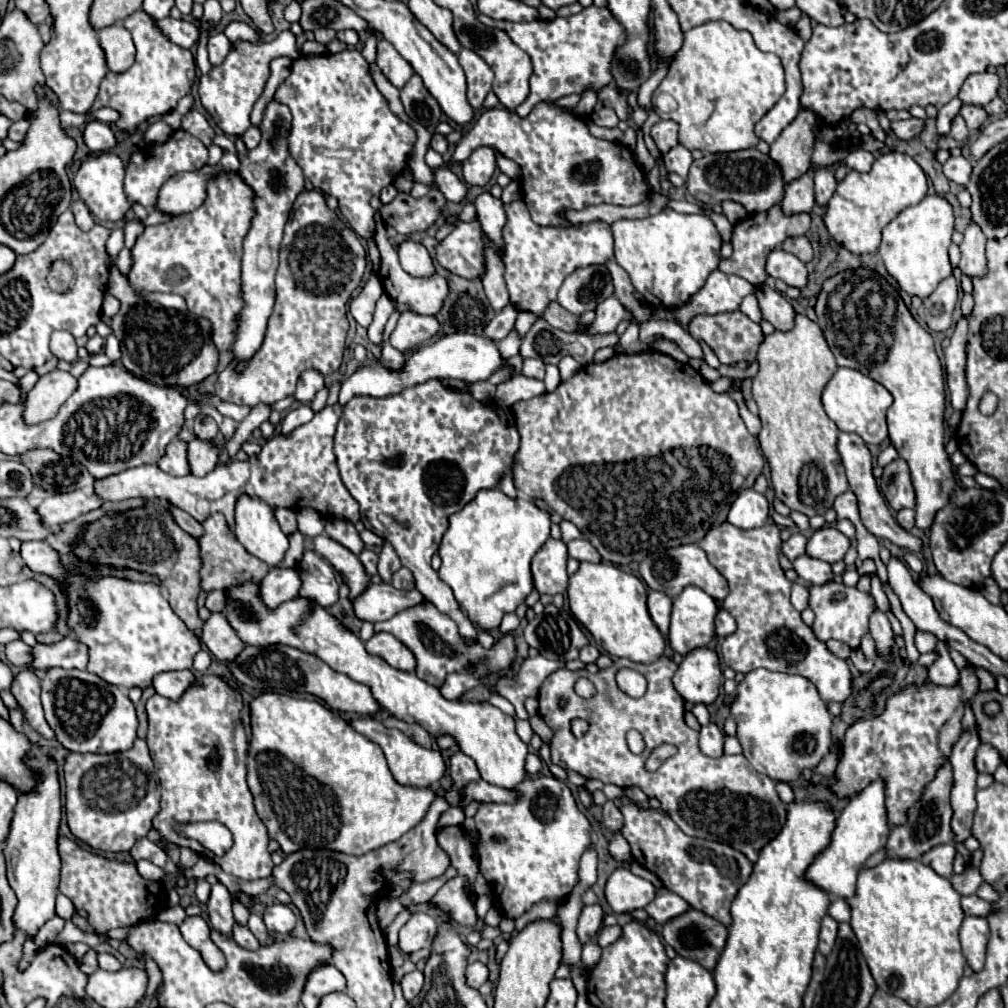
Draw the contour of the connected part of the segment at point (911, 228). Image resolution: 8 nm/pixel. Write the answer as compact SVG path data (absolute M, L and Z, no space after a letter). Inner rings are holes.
M936 194L924 196L916 206L902 210L884 230L878 254L884 260L888 274L898 282L898 286L910 296L928 298L934 288L952 274L952 264L948 258L950 238L954 232L954 212L946 198Z

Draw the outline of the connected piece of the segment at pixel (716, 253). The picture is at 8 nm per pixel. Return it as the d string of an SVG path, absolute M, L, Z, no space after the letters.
M664 208L656 216L640 220L618 220L612 224L614 258L628 272L632 286L652 308L678 308L688 302L720 262L720 234L704 214L678 214Z

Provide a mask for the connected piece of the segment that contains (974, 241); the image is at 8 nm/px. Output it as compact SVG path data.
M972 222L966 232L964 240L960 244L962 258L960 258L960 270L968 274L970 278L986 274L986 258L984 258L984 246L986 246L986 236L982 234L982 228Z

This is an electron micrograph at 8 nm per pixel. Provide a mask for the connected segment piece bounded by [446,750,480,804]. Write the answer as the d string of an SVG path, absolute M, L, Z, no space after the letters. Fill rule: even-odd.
M454 750L450 756L450 776L452 776L452 786L446 792L446 800L448 804L458 804L458 790L468 782L478 780L480 772L470 756L462 754L462 750Z

